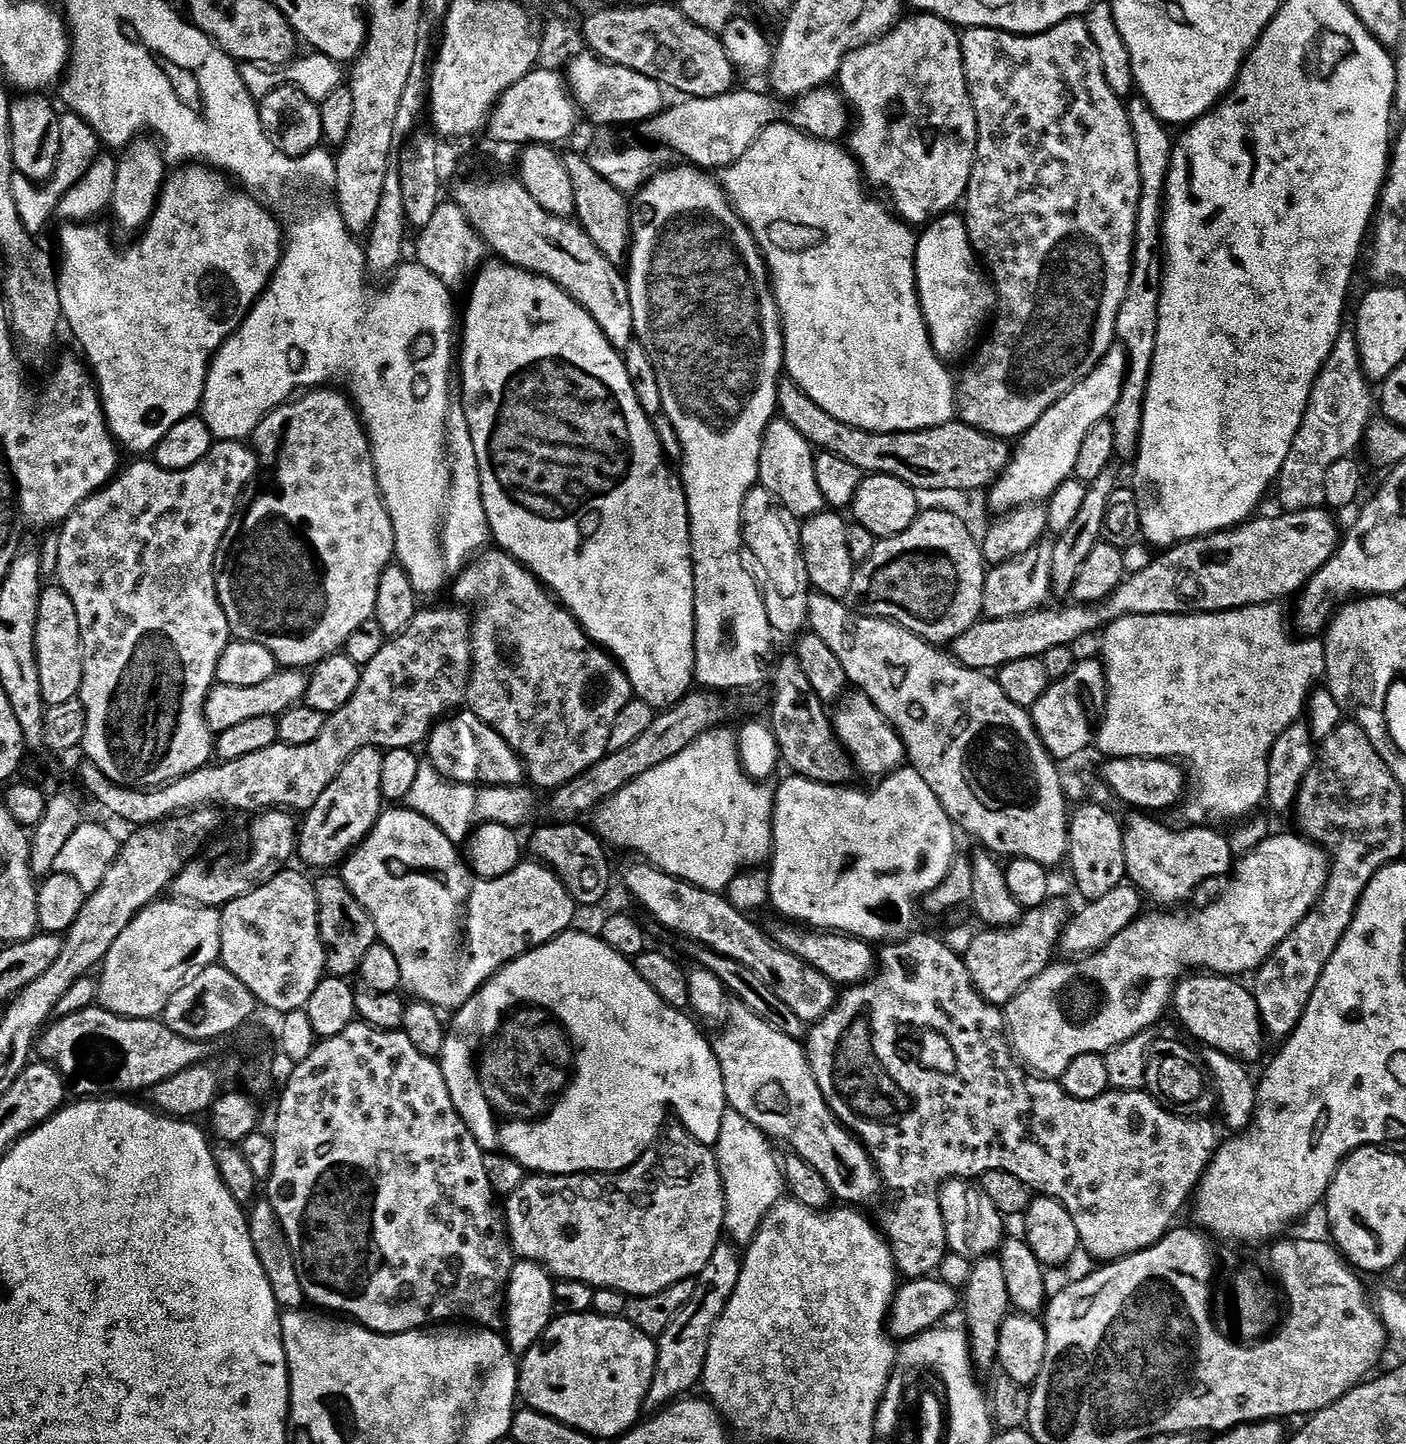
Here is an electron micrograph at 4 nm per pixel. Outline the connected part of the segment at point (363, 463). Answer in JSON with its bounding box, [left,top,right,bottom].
[216,386,392,670]

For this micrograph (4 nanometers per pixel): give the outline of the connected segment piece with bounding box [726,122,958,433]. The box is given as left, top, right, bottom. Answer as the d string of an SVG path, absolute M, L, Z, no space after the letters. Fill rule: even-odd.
M786 123L770 124L742 154L740 160L727 169L726 175L728 175L729 184L726 184L726 191L731 203L739 212L740 219L752 231L752 237L760 245L761 252L768 254L773 248L774 251L781 252L782 255L786 256L786 268L773 267L771 269L770 283L776 300L776 309L780 312L780 326L784 331L784 367L787 379L793 380L817 406L826 410L826 414L830 414L832 418L836 418L852 428L876 433L916 432L918 429L928 429L951 423L958 412L956 382L946 370L941 357L932 348L928 325L924 320L919 296L916 292L916 256L919 231L896 217L886 206L885 209L882 205L867 198L864 192L865 185L862 183L862 173L855 159L845 149L844 153L839 148L841 146L839 143L818 140L811 134L800 131L791 123L788 123L789 125ZM876 344L896 344L896 348L892 348L892 352L888 352L888 356L880 356L880 352L876 352ZM914 364L924 364L924 380L932 380L932 396L924 398L924 404L918 404L916 408L910 410L910 416L906 416L904 400L908 400L908 392L904 392L904 380L896 380L896 376L892 376L892 372L888 372L888 368L900 368L900 372L906 374Z

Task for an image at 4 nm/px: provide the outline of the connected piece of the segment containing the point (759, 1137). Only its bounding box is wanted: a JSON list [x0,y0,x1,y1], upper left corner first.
[714,1110,778,1238]

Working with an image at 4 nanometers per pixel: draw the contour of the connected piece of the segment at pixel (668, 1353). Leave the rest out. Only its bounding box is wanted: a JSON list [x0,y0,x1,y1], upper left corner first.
[644,1242,742,1412]

